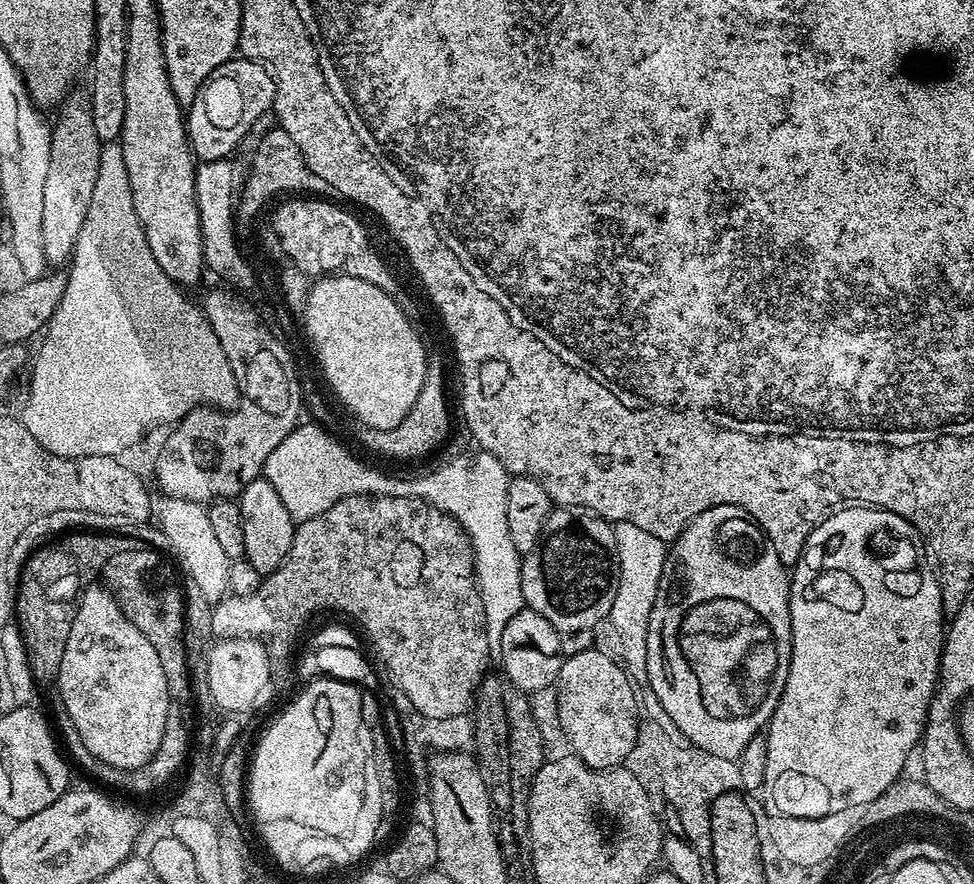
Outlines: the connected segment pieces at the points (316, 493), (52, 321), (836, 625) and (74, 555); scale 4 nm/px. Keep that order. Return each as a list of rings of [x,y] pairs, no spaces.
[[[304,422],[270,454],[266,478],[270,486],[278,490],[282,506],[290,510],[290,518],[294,522],[309,520],[330,510],[334,502],[347,496],[410,496],[453,516],[464,527],[476,554],[476,584],[480,587],[489,645],[499,645],[506,622],[526,607],[520,569],[522,554],[514,550],[510,530],[506,527],[509,472],[489,452],[480,450],[477,456],[456,456],[425,476],[399,480],[363,464],[336,440],[339,439],[327,428],[321,428],[315,422]]]
[[[95,194],[90,197],[90,206],[86,210],[86,222],[82,222],[82,230],[76,239],[71,254],[70,263],[66,268],[68,281],[66,290],[62,294],[62,302],[58,302],[58,310],[48,319],[48,327],[43,329],[42,337],[44,341],[40,344],[40,349],[35,349],[34,359],[30,364],[32,381],[28,384],[28,401],[24,404],[22,419],[26,430],[59,456],[66,458],[78,458],[79,456],[115,456],[119,457],[120,452],[127,448],[132,448],[151,428],[156,428],[159,424],[175,425],[177,420],[182,419],[187,412],[201,406],[211,406],[221,410],[231,410],[240,402],[240,386],[238,378],[232,373],[229,362],[223,353],[222,346],[219,345],[218,338],[215,337],[214,330],[208,324],[203,311],[196,304],[192,305],[183,296],[181,289],[172,279],[154,262],[154,254],[150,254],[150,246],[146,242],[146,234],[138,222],[138,214],[134,210],[134,198],[128,199],[128,204],[120,204],[116,196],[112,200],[100,200],[100,196]]]
[[[830,534],[830,546],[818,546],[809,540],[804,541],[804,549],[794,566],[800,572],[810,576],[790,576],[790,622],[792,623],[792,661],[786,678],[786,686],[782,690],[782,698],[774,710],[771,720],[766,725],[768,749],[766,750],[766,778],[763,791],[772,799],[771,807],[784,816],[790,814],[821,817],[835,814],[846,807],[859,806],[878,798],[887,788],[905,775],[904,767],[908,759],[913,759],[920,738],[924,734],[924,726],[930,717],[928,708],[932,705],[932,697],[936,695],[940,678],[940,655],[946,635],[946,613],[944,611],[944,595],[940,589],[940,581],[933,565],[927,559],[923,562],[912,562],[906,568],[898,568],[898,572],[931,572],[929,576],[886,576],[886,584],[878,584],[882,580],[882,560],[876,560],[868,550],[868,544],[874,538],[860,542],[860,538],[852,538],[850,544],[842,534]]]
[[[76,530],[76,538],[70,538],[66,534],[66,542],[62,542],[60,550],[45,550],[43,546],[37,548],[20,571],[14,620],[19,625],[25,650],[28,652],[31,676],[37,685],[52,686],[56,683],[62,654],[66,650],[66,638],[70,634],[76,606],[80,603],[84,589],[99,577],[96,575],[100,571],[103,573],[107,569],[114,554],[122,554],[122,550],[134,550],[138,547],[138,540],[132,534]]]

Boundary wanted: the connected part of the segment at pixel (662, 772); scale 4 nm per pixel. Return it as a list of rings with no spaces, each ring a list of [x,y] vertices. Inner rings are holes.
[[[645,715],[636,729],[636,745],[630,750],[626,767],[645,788],[656,792],[676,811],[683,839],[695,847],[698,855],[712,855],[710,836],[711,803],[719,795],[740,788],[740,765],[730,758],[717,758],[681,739],[665,721]]]

